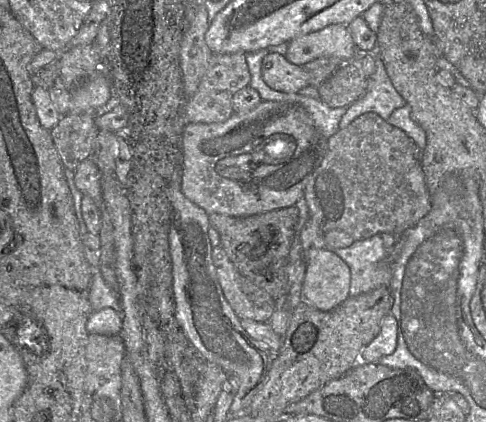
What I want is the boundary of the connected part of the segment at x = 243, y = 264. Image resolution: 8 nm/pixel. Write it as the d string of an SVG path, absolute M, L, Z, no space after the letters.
M293 205L245 217L214 213L209 223L219 232L220 245L239 273L277 300L286 293L289 253L298 219L299 210Z

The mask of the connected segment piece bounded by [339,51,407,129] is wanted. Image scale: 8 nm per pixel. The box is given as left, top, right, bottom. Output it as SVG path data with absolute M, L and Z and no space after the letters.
M375 51L375 64L375 72L368 77L367 92L348 107L340 120L340 129L347 127L354 119L367 112L375 112L384 120L388 120L395 109L407 104L394 87L377 51Z

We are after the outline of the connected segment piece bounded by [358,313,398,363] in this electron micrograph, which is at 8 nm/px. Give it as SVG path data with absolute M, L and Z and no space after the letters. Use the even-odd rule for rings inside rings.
M389 313L382 320L379 334L360 353L358 363L376 363L380 358L392 354L396 350L397 339L397 321Z

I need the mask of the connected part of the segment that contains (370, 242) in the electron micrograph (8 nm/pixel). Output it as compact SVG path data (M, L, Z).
M380 234L358 240L346 248L332 249L351 271L349 296L355 297L380 287L390 288L392 261Z

